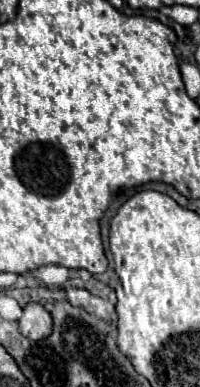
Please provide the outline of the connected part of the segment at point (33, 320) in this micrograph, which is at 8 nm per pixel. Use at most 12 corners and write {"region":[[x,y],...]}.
{"region":[[36,302],[24,308],[20,332],[30,340],[48,338],[52,316]]}

